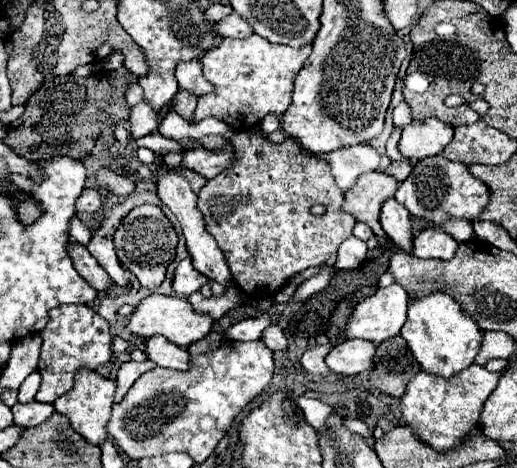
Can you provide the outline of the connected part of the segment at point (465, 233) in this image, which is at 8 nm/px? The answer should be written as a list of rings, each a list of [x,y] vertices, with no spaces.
[[[446,221],[444,225],[440,225],[442,231],[446,231],[448,235],[452,235],[456,241],[472,241],[476,235],[474,235],[474,229],[472,229],[472,221]]]

